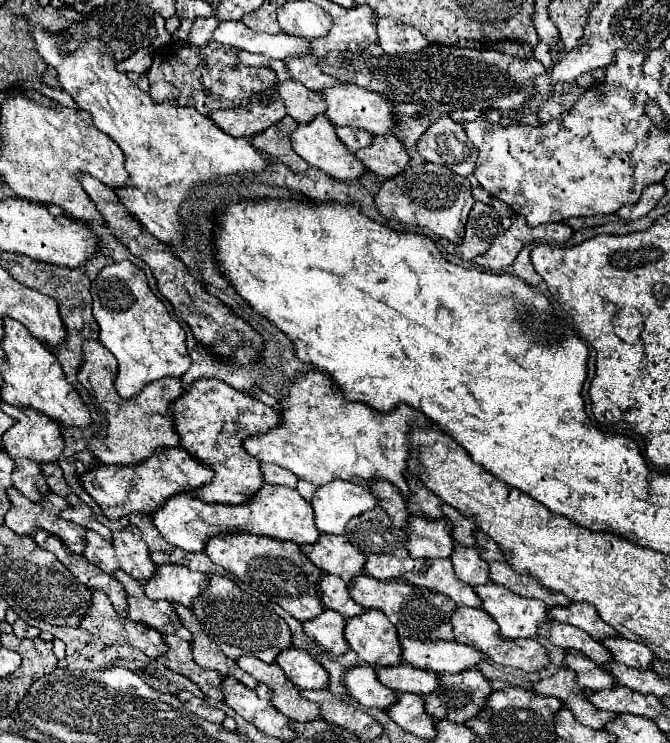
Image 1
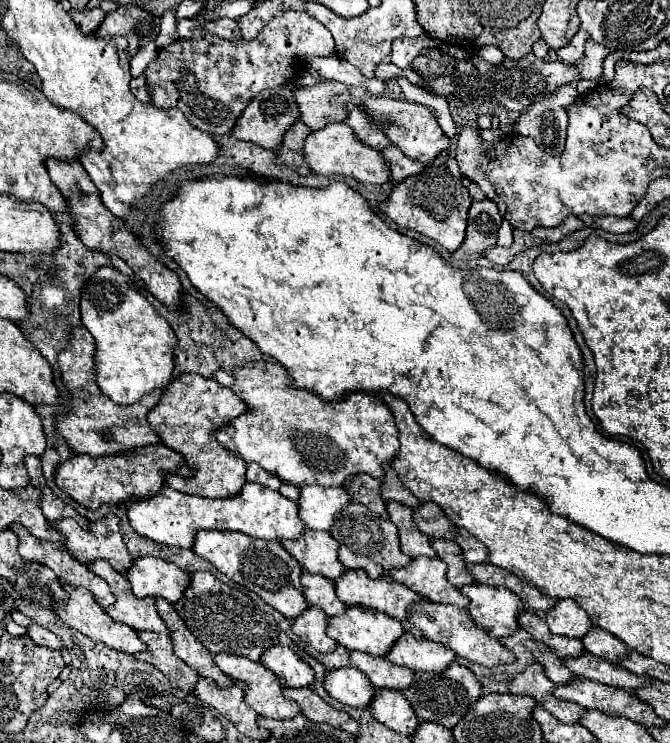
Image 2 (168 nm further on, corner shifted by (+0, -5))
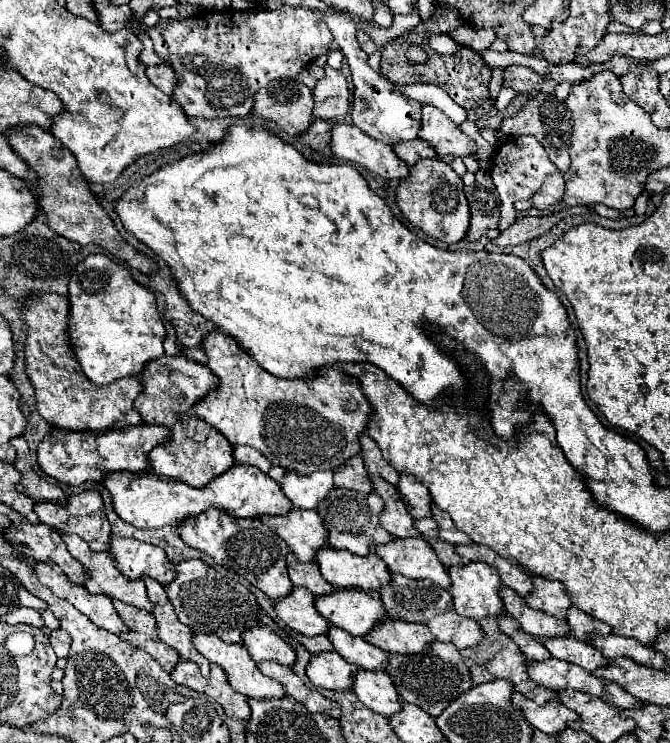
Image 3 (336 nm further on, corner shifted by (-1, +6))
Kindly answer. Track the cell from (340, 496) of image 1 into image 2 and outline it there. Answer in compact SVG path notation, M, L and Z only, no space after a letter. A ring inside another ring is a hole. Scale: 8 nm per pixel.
M318 484L304 486L300 492L300 518L306 528L328 530L332 528L336 516L340 516L346 506L352 504L352 496L342 486L338 488L320 488Z

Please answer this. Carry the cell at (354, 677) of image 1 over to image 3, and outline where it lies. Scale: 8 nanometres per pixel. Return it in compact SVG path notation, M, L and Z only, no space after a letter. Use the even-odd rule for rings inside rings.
M321 651L311 655L305 671L315 687L345 691L351 689L353 673L357 673L357 665L347 663L335 651Z

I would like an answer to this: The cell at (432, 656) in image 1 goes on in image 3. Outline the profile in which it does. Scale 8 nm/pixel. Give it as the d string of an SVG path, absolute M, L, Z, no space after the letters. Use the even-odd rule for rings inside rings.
M387 617L383 623L373 627L367 635L365 641L371 645L387 651L387 653L421 653L427 649L435 637L425 629L425 625L413 625L407 621L397 621Z

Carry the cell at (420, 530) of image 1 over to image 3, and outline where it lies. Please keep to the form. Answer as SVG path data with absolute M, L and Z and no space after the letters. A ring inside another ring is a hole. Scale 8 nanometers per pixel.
M369 475L375 493L383 499L385 507L381 511L381 527L393 537L417 537L417 529L413 525L413 517L409 515L405 503L401 503L401 495L395 485L389 485L385 479L377 475Z

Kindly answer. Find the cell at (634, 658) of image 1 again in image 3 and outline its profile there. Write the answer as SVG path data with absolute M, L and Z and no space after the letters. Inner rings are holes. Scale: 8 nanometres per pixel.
M571 607L567 611L567 625L573 631L573 635L577 639L581 639L581 641L585 641L589 633L601 633L601 635L609 635L611 633L609 625L605 625L603 621L597 621L593 617L589 617L587 613L583 613L583 611L575 609L575 607Z

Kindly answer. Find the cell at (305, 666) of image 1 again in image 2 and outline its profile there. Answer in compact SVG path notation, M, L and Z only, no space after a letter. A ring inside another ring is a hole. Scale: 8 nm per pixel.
M284 646L268 648L270 652L264 652L262 664L270 668L282 686L286 688L304 688L314 682L314 670L310 664L306 664L294 650Z

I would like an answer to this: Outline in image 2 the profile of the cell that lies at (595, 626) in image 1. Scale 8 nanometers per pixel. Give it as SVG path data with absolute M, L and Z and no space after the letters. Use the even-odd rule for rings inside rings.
M558 600L548 612L536 612L548 626L550 632L562 634L568 638L584 638L592 628L592 620L586 610L582 610L574 600Z

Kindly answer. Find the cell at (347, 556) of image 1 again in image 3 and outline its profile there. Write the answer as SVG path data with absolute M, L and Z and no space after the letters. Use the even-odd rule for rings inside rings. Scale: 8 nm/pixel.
M291 509L287 515L261 515L265 525L269 525L299 561L313 561L319 547L325 547L325 529L317 511Z

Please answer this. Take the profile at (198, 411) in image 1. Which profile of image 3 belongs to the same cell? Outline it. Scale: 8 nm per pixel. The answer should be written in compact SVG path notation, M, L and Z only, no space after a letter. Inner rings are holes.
M165 355L149 361L139 375L139 381L143 383L143 391L135 399L133 409L141 415L145 423L165 425L171 431L171 439L163 445L153 447L153 451L149 451L147 455L149 465L155 469L157 475L189 483L191 487L205 487L211 479L233 467L235 461L231 443L207 421L189 417L189 407L197 403L203 393L209 393L217 387L217 379L205 365L195 363L183 355Z

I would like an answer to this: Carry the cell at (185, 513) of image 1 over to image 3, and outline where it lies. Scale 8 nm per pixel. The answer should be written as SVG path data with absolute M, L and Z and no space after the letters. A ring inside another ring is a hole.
M233 465L229 471L215 477L209 485L197 489L187 483L181 483L177 479L159 477L155 473L109 473L103 477L103 485L111 493L113 509L115 513L139 527L139 529L157 529L165 525L179 525L189 515L197 515L209 507L223 509L231 517L259 517L259 515L281 515L289 513L293 505L285 501L285 495L281 493L279 485L261 469L251 465Z

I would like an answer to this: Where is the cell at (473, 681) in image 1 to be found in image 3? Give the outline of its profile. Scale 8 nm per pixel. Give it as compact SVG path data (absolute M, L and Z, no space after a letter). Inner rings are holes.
M433 641L423 653L411 653L411 655L397 655L391 653L385 673L391 677L399 697L405 703L413 703L421 707L431 717L439 717L439 713L461 693L473 687L471 673L459 655L457 647L441 641Z

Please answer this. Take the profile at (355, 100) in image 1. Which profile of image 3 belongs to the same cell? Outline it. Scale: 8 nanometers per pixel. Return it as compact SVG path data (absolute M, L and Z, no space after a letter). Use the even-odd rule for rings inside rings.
M423 105L423 127L419 131L419 137L433 145L439 157L469 157L477 153L475 141L469 139L457 123L449 121L449 117L445 117L439 109L433 109L431 105Z

